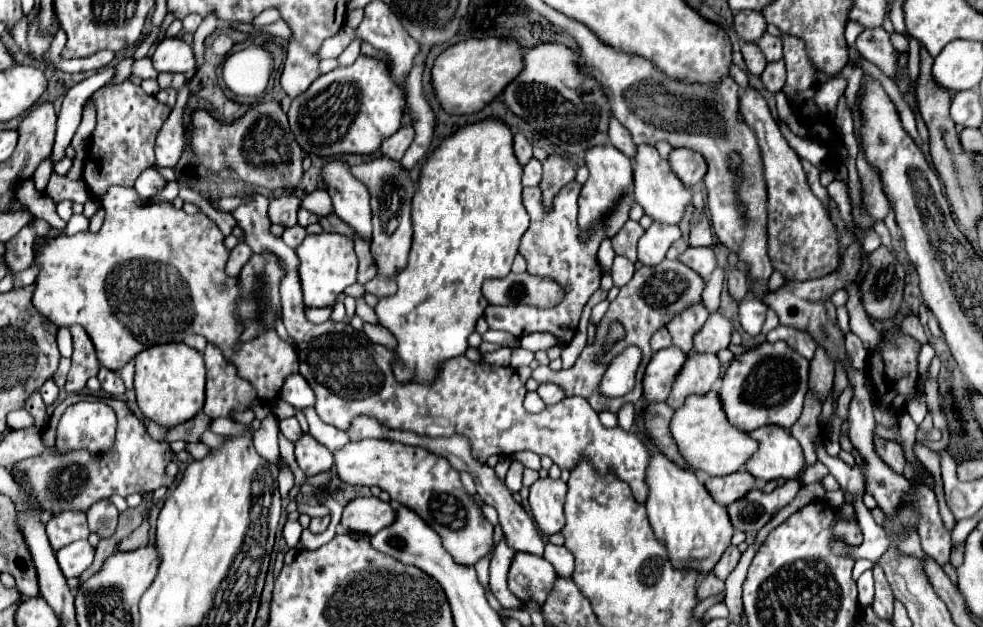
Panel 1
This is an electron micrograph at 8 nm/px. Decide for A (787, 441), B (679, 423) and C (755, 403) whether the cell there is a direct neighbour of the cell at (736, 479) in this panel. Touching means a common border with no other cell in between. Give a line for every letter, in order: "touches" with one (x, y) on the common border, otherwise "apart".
A: touches (751, 474)
B: touches (722, 475)
C: apart

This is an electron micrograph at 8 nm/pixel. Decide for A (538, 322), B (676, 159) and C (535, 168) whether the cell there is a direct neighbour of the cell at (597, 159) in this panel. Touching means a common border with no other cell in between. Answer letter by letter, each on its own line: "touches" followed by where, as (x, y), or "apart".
A: touches (608, 212)
B: apart
C: apart

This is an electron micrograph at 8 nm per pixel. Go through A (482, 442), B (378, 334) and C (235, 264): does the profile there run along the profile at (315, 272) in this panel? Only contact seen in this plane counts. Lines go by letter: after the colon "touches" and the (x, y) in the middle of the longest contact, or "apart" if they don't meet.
A: touches (299, 277)
B: apart
C: apart

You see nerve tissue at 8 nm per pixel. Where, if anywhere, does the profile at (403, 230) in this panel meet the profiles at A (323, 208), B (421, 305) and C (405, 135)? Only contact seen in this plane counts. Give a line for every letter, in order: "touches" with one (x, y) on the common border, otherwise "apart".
A: apart
B: touches (412, 232)
C: touches (389, 158)

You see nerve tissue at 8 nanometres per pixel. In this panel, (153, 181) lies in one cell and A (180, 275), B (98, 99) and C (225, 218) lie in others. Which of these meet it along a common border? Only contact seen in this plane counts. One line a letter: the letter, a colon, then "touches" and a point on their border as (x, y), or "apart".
A: touches (141, 197)
B: touches (140, 174)
C: apart

